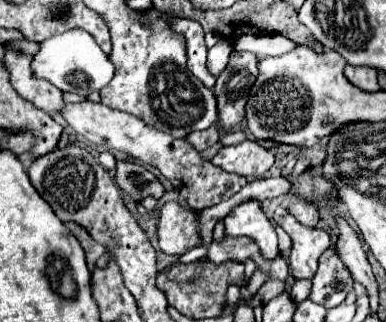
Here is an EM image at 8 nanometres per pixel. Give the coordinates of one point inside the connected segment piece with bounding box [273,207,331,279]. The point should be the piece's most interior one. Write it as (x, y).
(308, 244)

